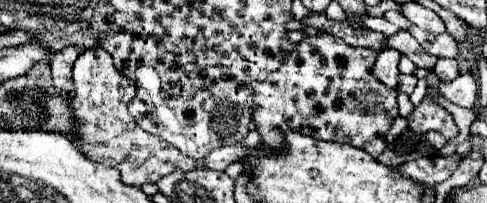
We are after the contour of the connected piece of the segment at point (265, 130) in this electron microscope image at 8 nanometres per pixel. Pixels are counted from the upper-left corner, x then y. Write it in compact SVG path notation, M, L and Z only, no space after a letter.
M320 33L314 37L308 37L296 45L296 51L288 53L282 67L268 75L266 83L254 85L254 123L262 137L264 149L274 151L274 147L282 147L286 131L298 131L302 135L312 135L318 139L340 139L340 143L350 143L354 147L360 147L368 151L370 155L378 157L386 149L384 135L390 127L390 123L398 117L398 103L396 103L396 91L382 85L372 75L372 65L376 59L374 49L360 49L350 47L342 39Z

